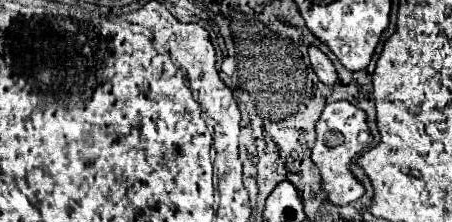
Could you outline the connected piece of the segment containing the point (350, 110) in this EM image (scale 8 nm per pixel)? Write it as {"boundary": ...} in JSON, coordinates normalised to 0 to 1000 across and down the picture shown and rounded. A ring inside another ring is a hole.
{"boundary":[[[743,455],[721,473],[708,545],[699,554],[699,653],[690,671],[690,725],[708,761],[717,851],[726,860],[726,896],[739,923],[783,914],[810,860],[792,797],[774,770],[774,725],[801,680],[801,653],[792,644],[792,599],[810,581],[814,581],[810,509],[770,455]]]}

